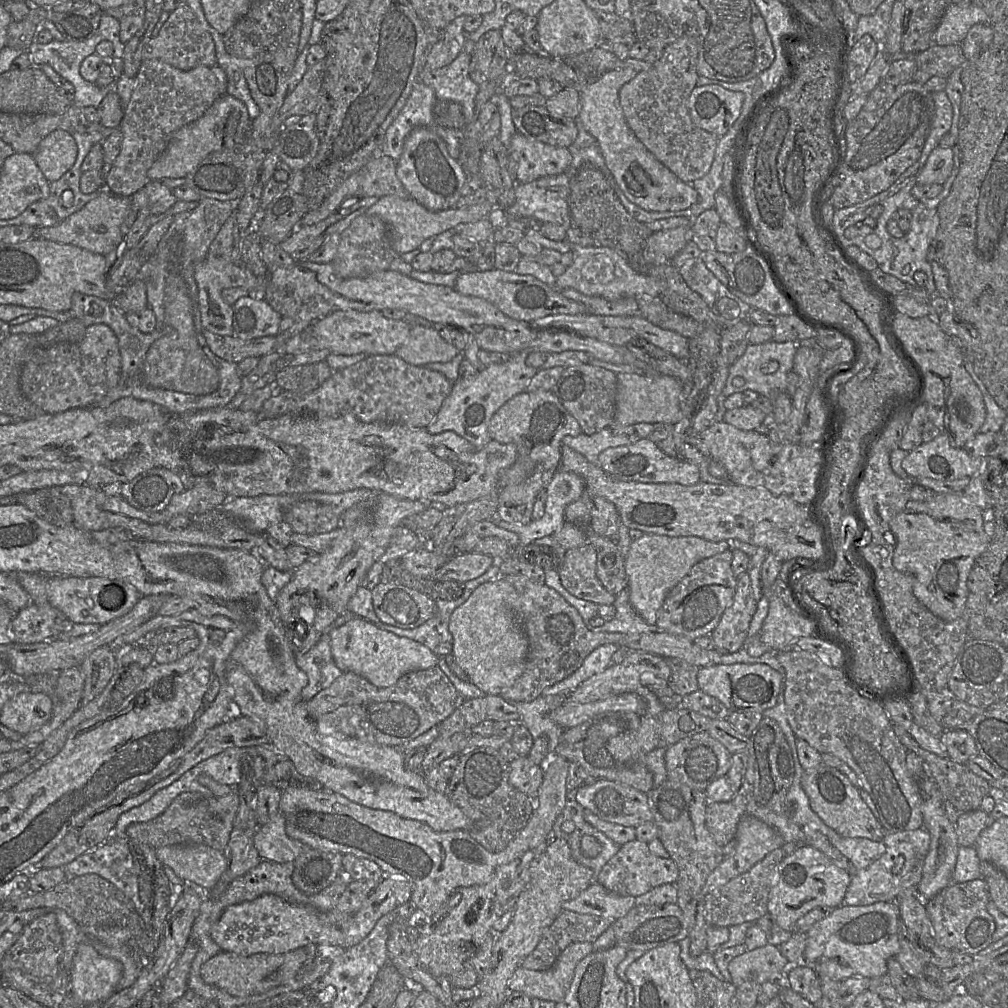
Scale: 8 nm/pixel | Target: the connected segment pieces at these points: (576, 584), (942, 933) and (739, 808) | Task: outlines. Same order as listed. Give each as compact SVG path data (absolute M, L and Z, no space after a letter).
M589 543L566 551L558 568L564 588L577 598L598 605L611 605L616 596L609 593L596 575L597 552Z
M983 878L965 883L951 883L936 896L924 901L936 943L948 950L971 956L988 947L995 931L994 919L987 911L989 901L988 885Z
M737 793L728 802L709 802L706 808L706 826L715 842L724 847L736 836L740 819L746 814L748 797Z

